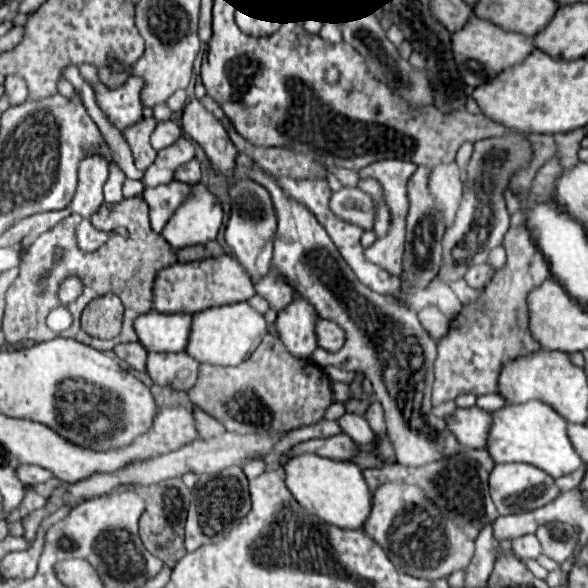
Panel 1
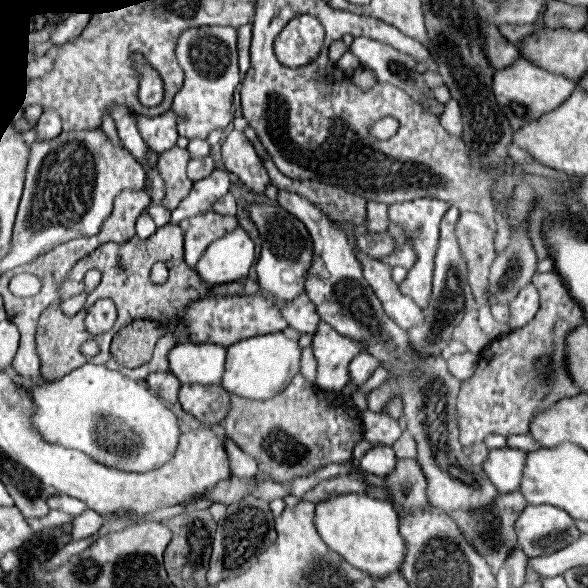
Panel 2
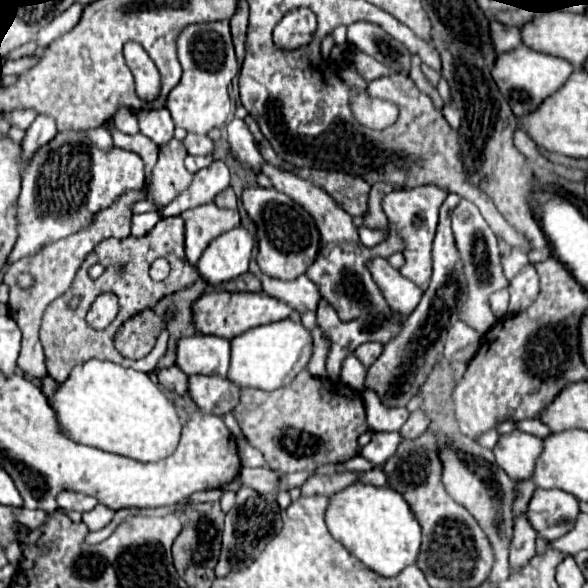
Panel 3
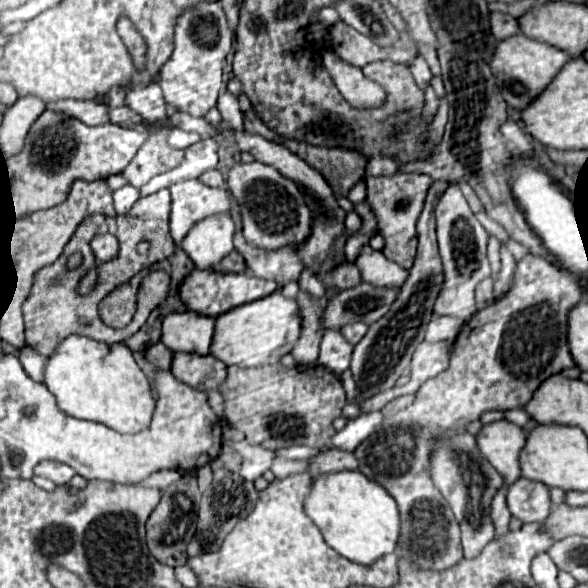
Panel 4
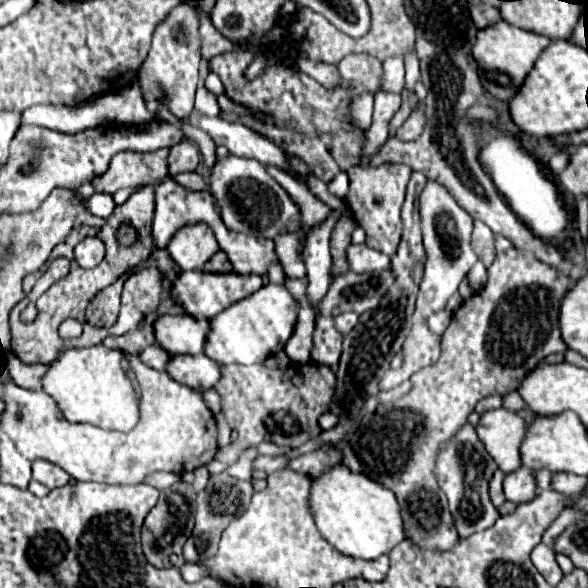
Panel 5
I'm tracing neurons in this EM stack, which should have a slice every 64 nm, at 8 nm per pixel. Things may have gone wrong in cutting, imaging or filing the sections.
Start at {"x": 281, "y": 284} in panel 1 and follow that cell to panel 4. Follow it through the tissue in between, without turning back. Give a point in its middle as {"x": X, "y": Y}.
{"x": 283, "y": 266}

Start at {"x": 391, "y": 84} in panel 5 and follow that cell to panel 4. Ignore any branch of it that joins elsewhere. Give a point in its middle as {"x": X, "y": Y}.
{"x": 420, "y": 69}

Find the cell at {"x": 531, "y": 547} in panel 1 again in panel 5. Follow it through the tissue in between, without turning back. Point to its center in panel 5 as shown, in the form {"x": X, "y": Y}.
{"x": 543, "y": 557}

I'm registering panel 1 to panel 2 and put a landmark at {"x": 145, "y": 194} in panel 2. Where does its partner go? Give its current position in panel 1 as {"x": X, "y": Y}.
{"x": 111, "y": 164}

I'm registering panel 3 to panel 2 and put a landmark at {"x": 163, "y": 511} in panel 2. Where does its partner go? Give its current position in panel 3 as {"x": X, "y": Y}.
{"x": 170, "y": 504}

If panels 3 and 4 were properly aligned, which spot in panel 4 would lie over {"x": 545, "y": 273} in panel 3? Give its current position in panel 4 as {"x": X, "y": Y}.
{"x": 528, "y": 262}

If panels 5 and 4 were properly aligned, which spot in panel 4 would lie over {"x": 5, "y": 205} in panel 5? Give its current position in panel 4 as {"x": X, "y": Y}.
{"x": 23, "y": 197}

